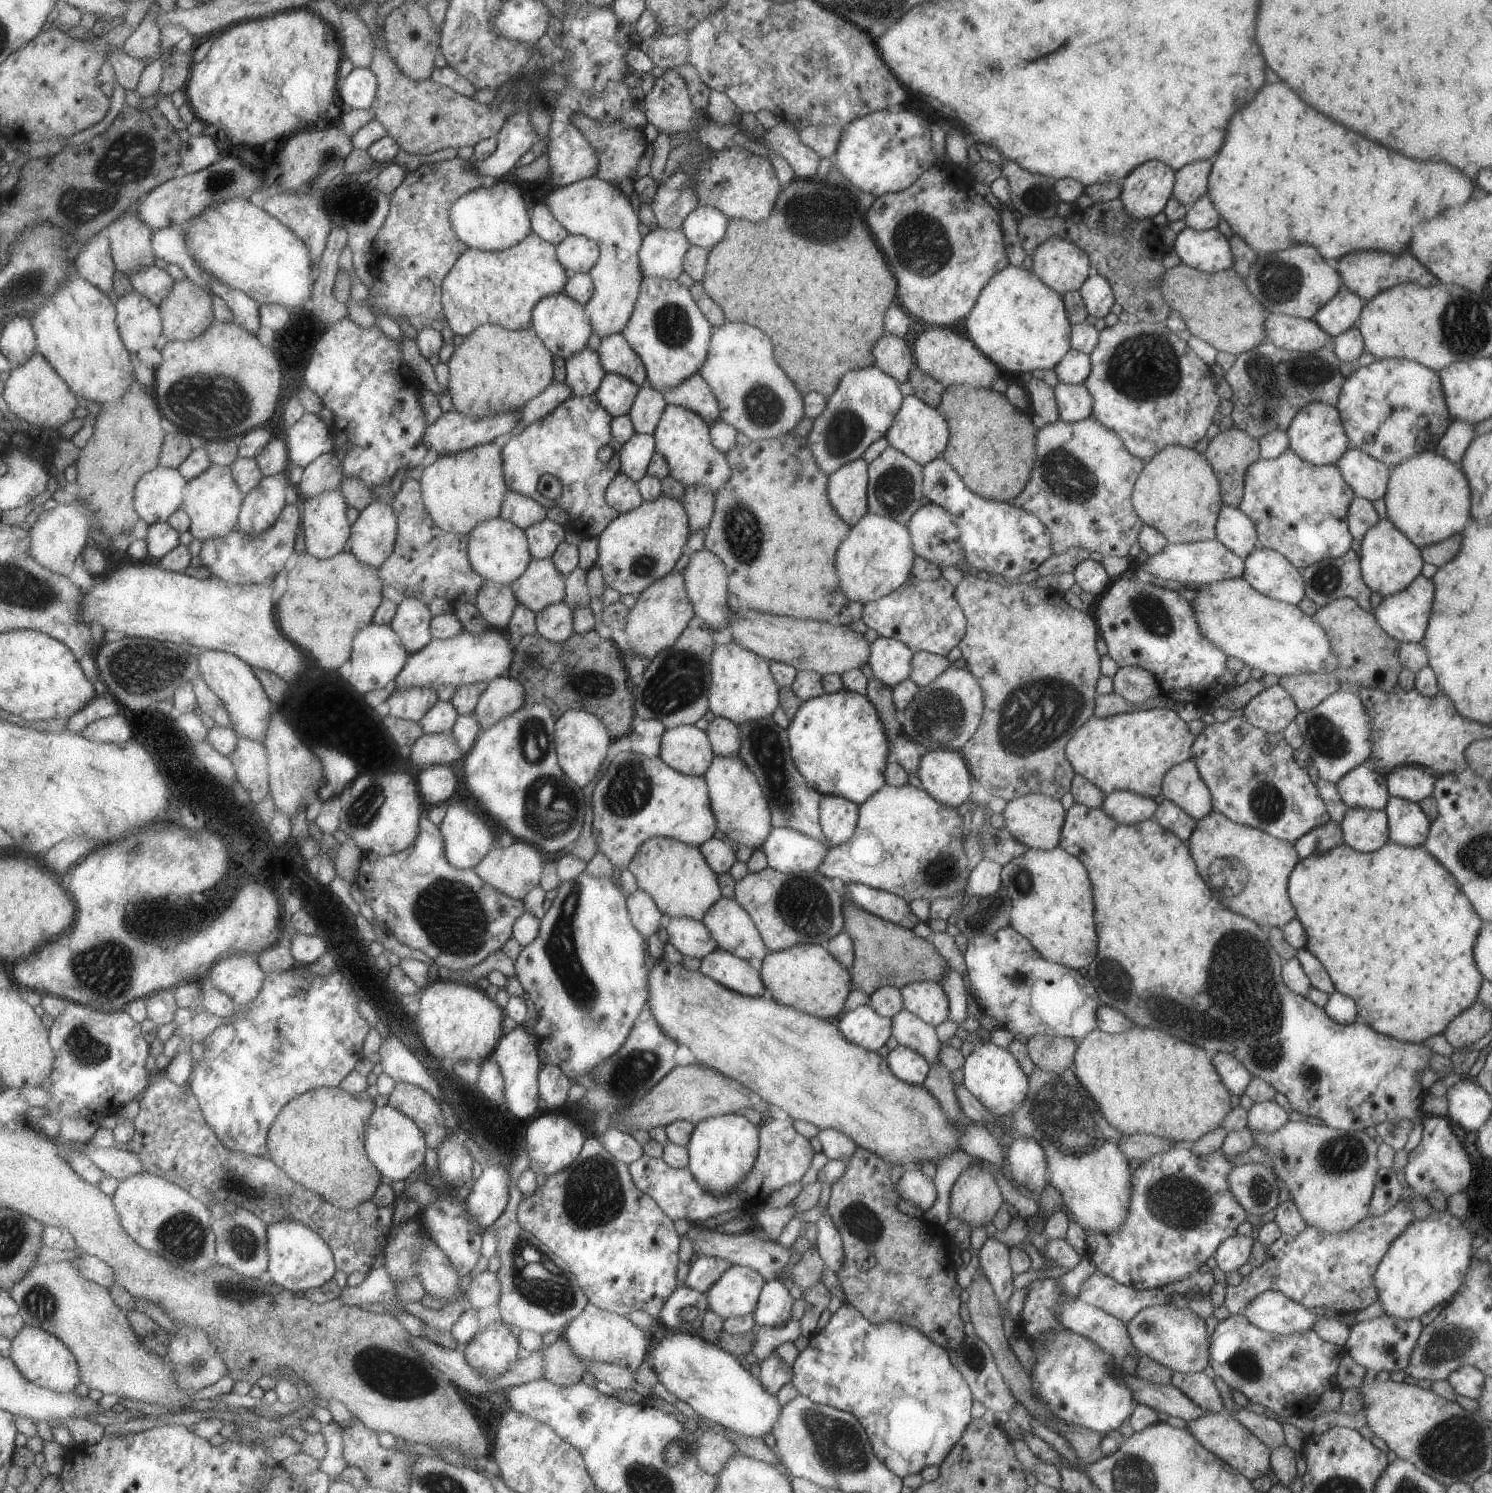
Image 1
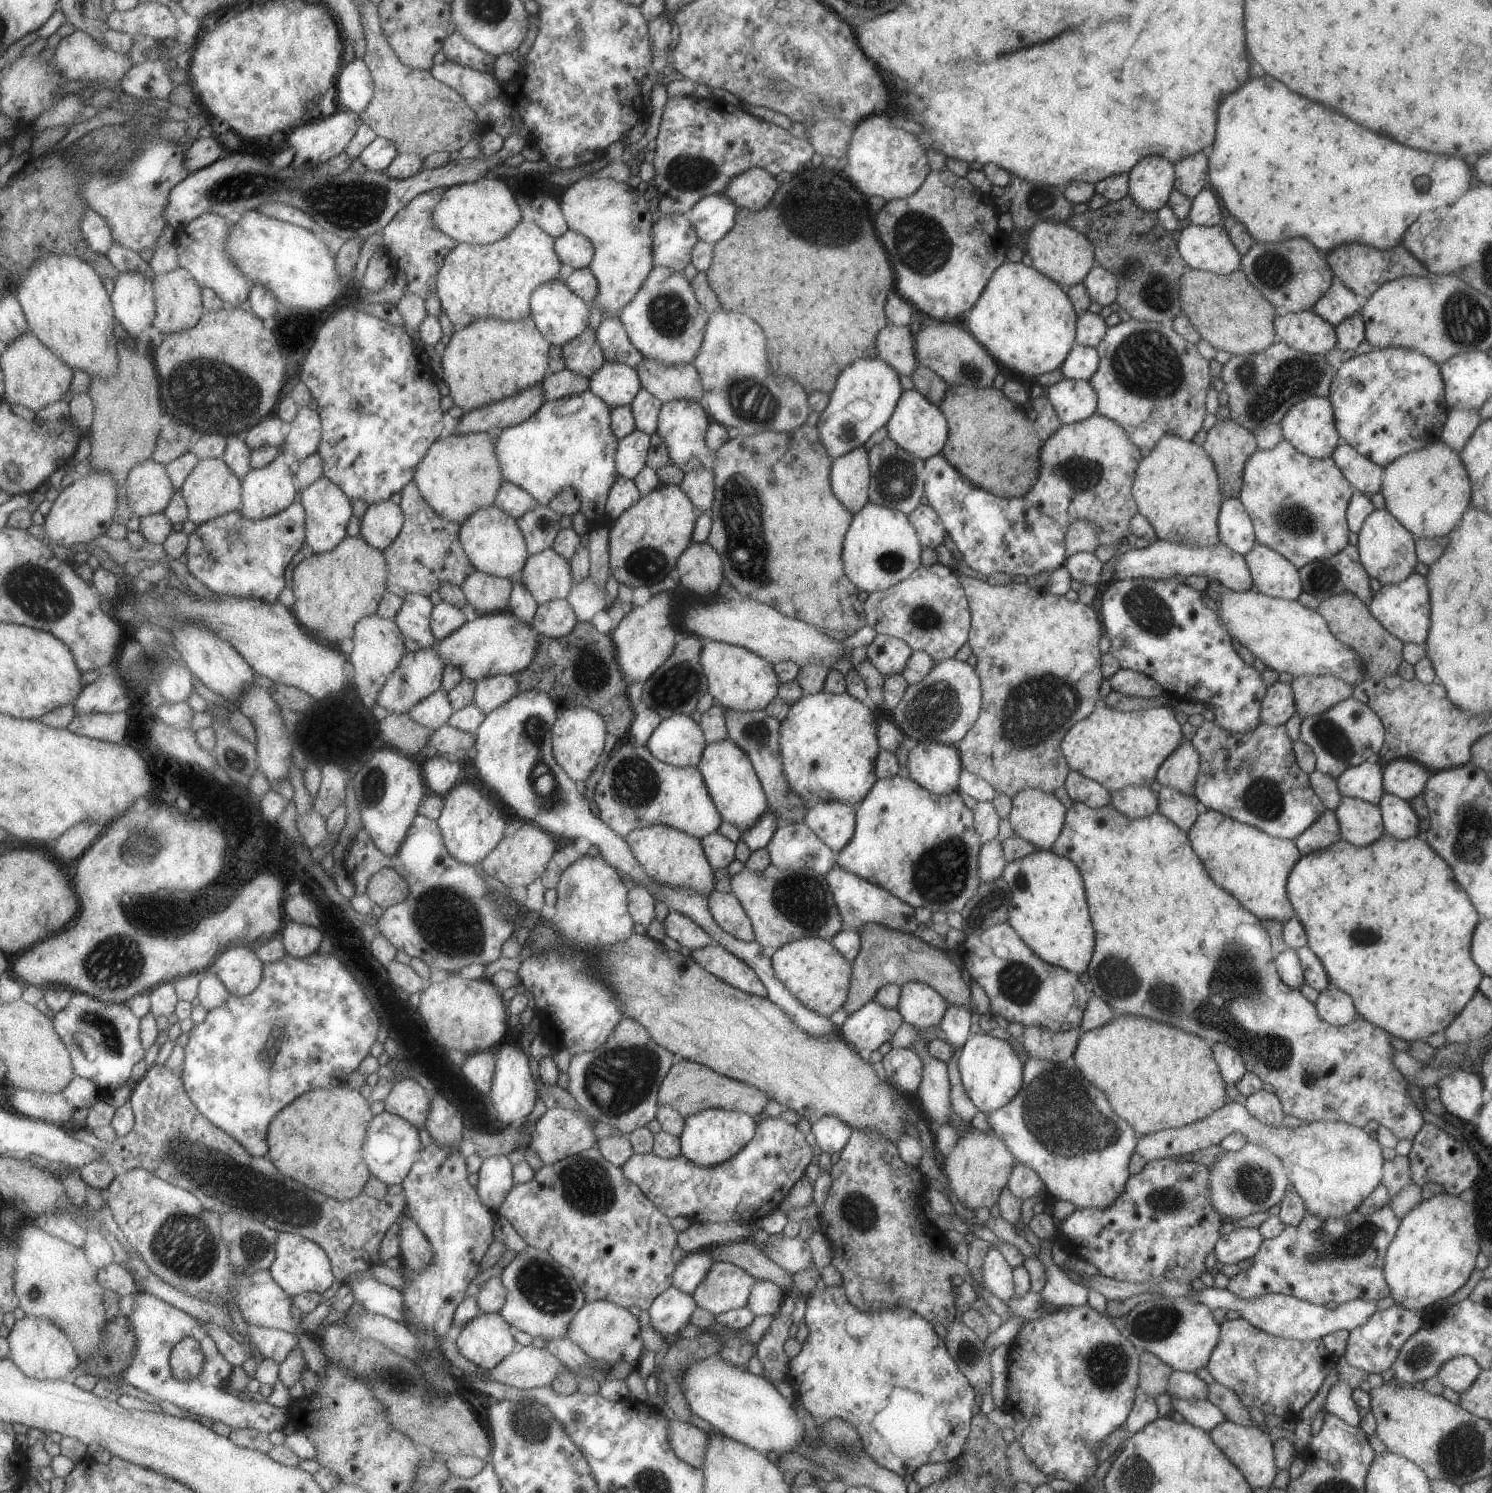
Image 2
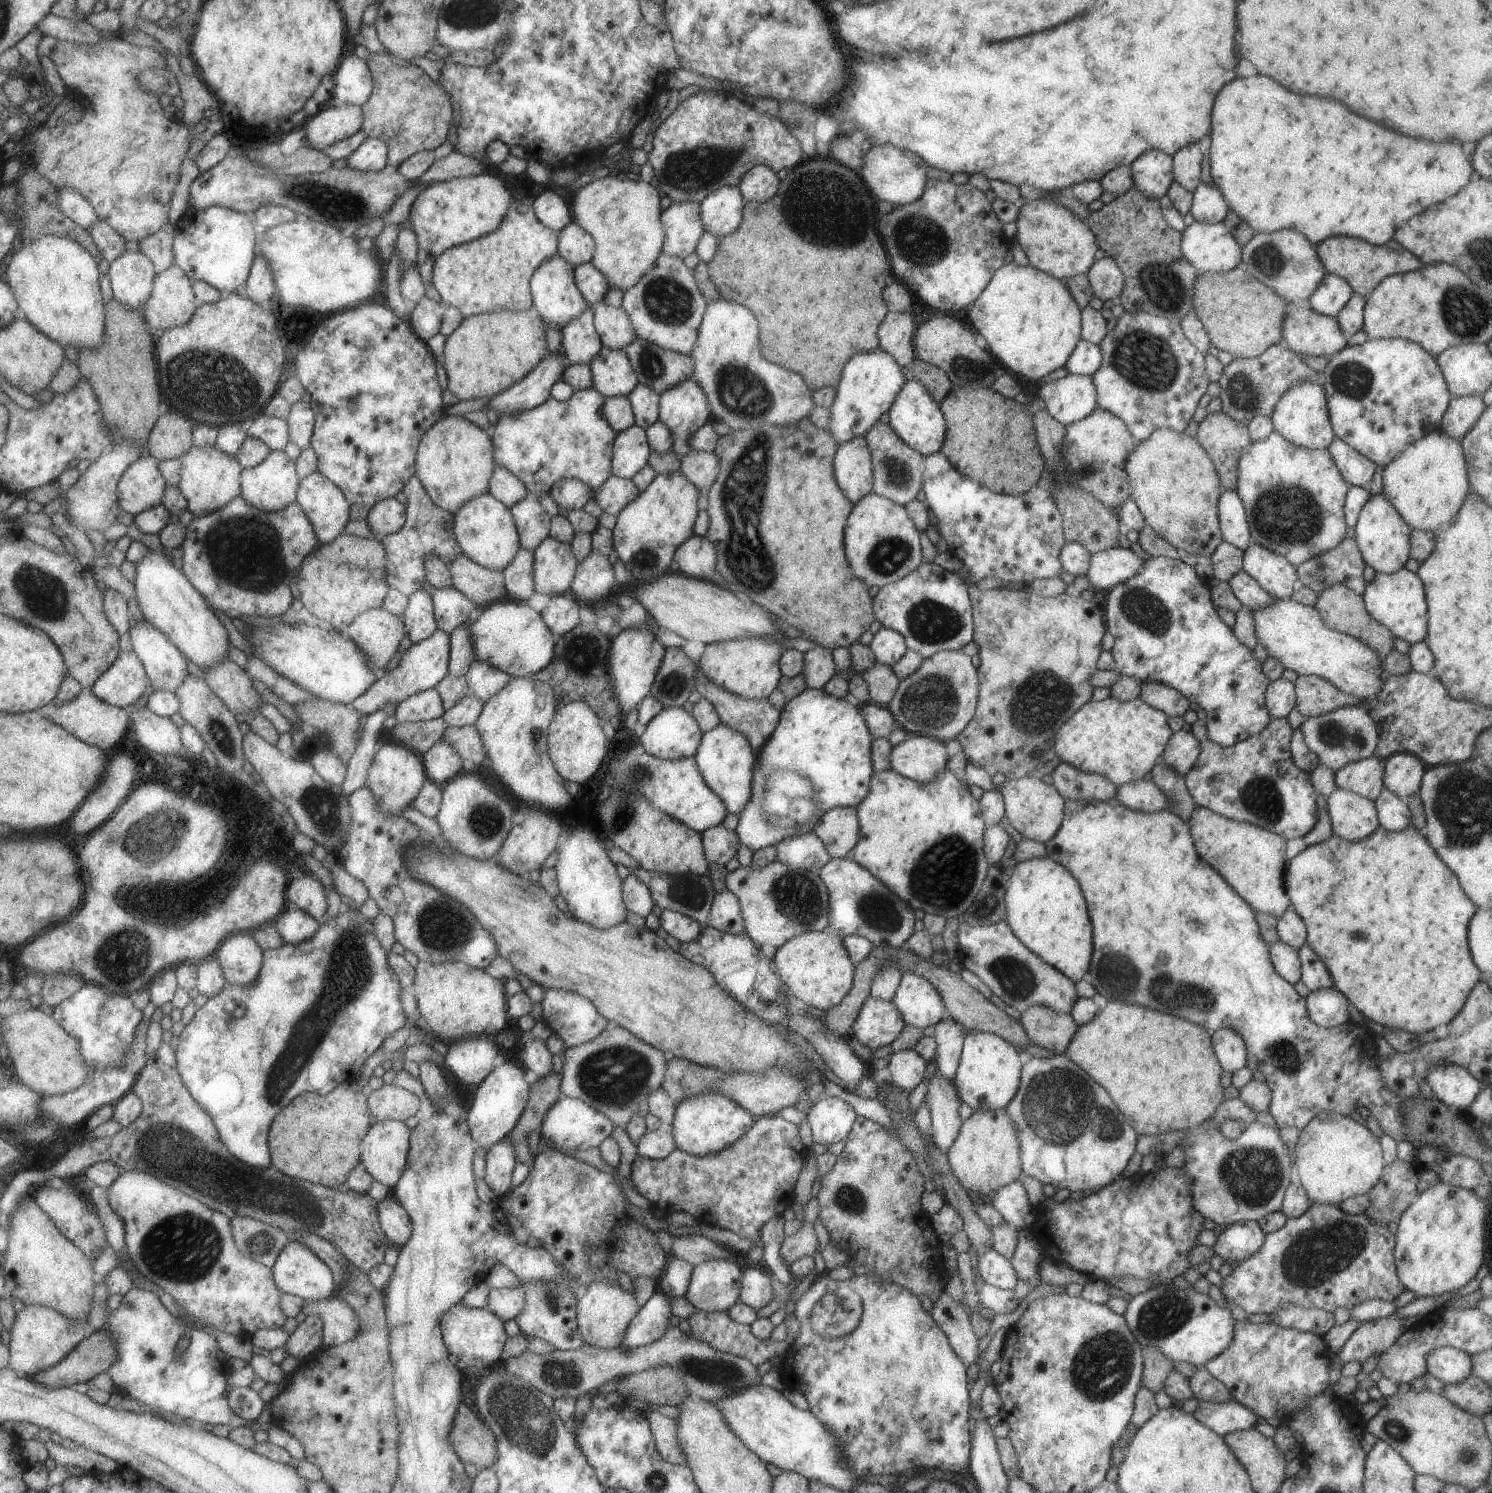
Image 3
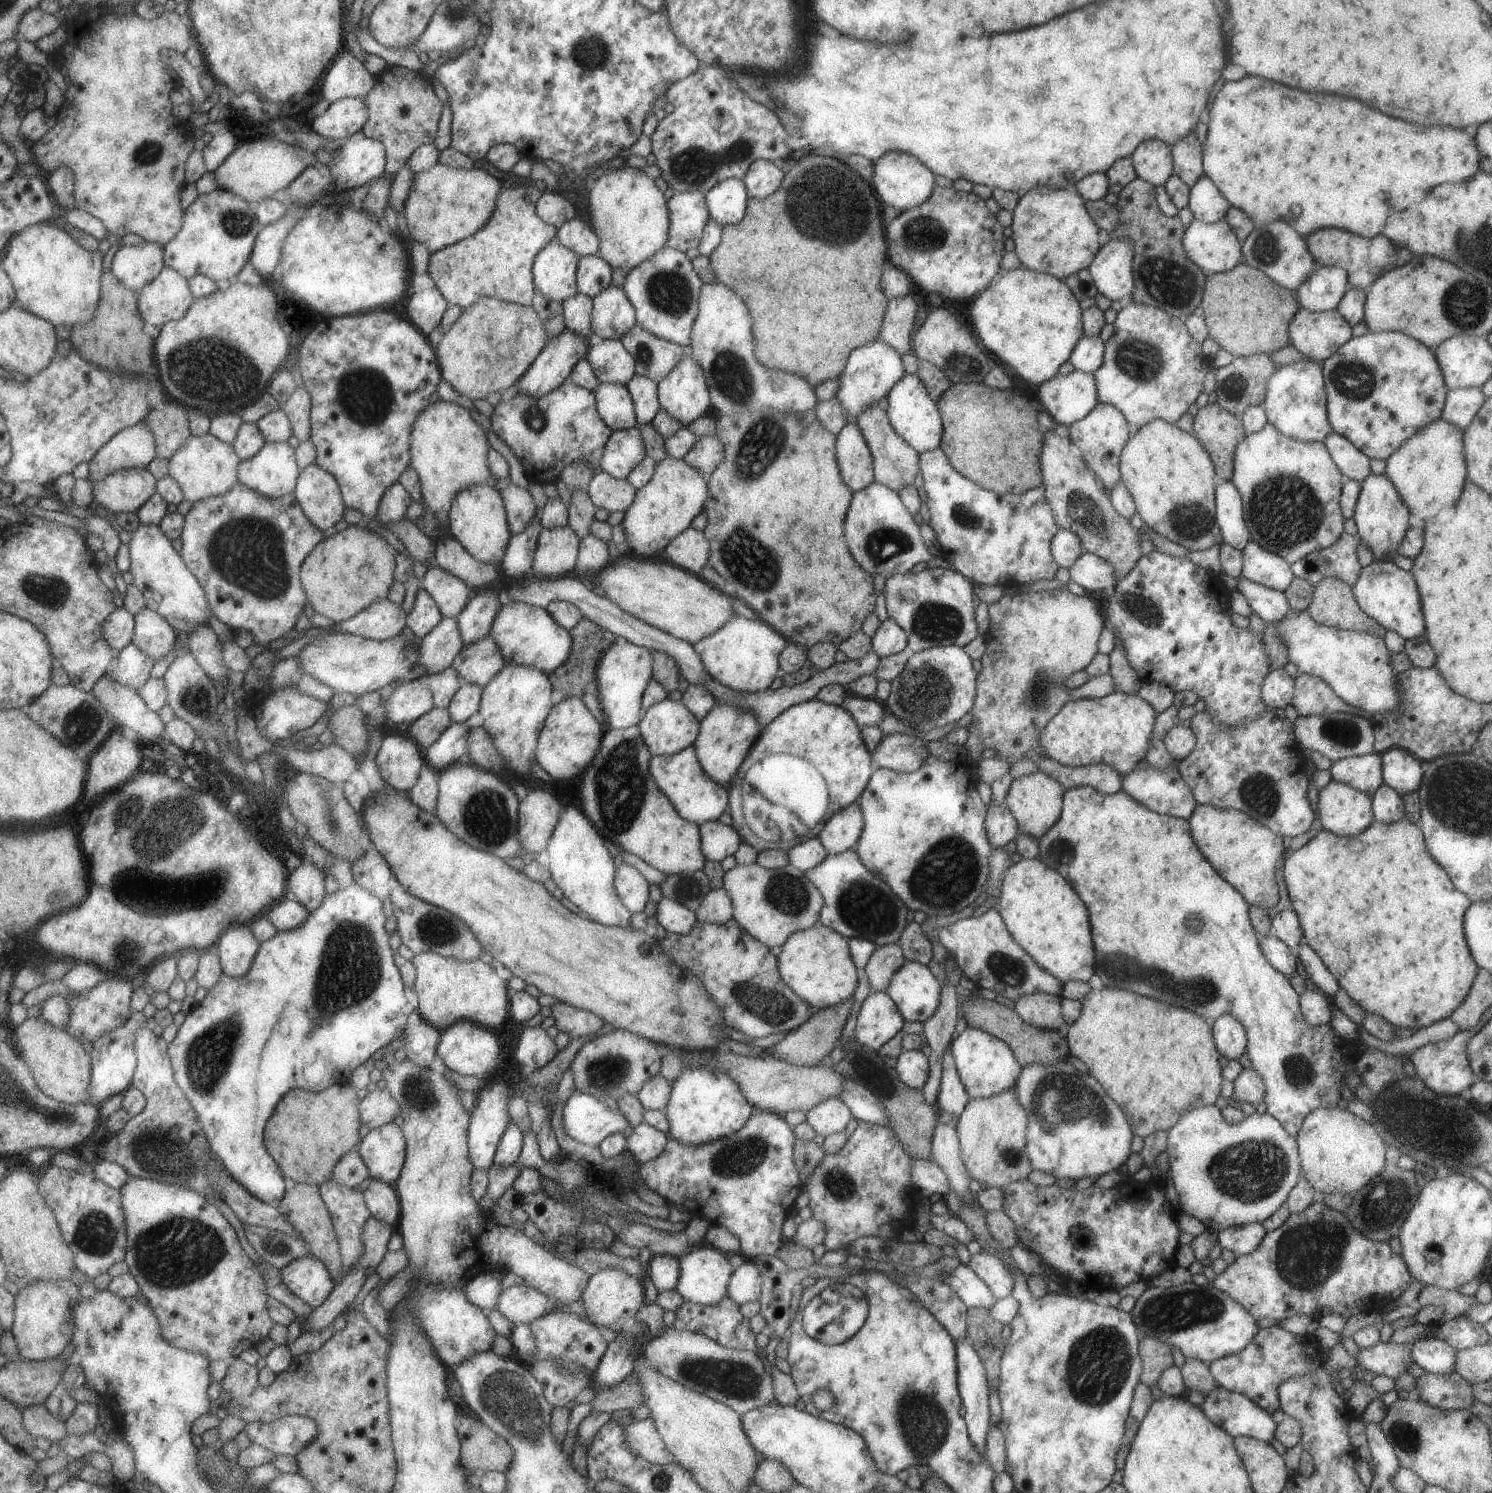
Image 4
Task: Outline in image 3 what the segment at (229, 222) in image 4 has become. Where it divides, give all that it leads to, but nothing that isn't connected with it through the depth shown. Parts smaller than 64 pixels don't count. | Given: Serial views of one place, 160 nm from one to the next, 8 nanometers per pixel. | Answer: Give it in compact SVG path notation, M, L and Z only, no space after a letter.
M219 205L199 210L190 207L176 227L174 238L175 265L184 268L193 281L205 281L226 295L239 293L247 298L248 280L255 264L258 246L257 236L259 234L260 229L253 226L247 213L240 213Z

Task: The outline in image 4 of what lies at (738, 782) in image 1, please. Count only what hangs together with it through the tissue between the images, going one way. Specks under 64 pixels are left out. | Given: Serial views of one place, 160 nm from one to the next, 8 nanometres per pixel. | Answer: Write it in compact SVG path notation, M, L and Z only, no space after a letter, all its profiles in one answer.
M715 703L711 710L700 720L698 735L693 743L696 758L702 771L715 784L721 785L726 791L732 785L733 777L760 734L760 724L756 716L748 709L736 705Z

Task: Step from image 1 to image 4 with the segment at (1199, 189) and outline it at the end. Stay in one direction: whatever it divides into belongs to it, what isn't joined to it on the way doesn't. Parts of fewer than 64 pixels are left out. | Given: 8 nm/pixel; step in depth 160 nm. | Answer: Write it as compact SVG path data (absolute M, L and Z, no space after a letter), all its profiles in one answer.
M1191 131L1170 147L1172 172L1183 184L1192 187L1199 177L1204 176L1202 169L1202 146Z

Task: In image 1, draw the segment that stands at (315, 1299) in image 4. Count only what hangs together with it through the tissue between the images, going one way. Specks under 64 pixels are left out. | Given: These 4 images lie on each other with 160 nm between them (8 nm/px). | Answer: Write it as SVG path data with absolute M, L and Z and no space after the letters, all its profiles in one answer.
M282 1220L268 1226L269 1276L273 1281L295 1292L308 1292L322 1287L332 1280L337 1272L336 1256L329 1243L307 1224Z

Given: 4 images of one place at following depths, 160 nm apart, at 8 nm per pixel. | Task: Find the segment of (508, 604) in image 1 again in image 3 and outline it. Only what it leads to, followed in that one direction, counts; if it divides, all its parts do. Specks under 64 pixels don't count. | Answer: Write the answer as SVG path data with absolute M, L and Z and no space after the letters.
M466 554L459 555L450 566L452 572L453 584L465 596L468 596L477 606L485 609L497 601L507 600L507 591L505 590L505 573L504 571L494 571L474 560L471 560Z

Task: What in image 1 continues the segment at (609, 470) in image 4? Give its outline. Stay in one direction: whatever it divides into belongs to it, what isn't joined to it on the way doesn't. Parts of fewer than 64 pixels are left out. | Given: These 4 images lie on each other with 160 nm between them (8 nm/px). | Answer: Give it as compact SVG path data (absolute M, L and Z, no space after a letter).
M634 433L620 446L620 472L637 482L646 475L646 468L654 452L653 435Z

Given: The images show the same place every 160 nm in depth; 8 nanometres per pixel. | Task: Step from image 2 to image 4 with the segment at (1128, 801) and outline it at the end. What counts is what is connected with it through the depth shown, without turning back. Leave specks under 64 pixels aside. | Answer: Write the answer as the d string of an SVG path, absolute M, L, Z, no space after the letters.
M1175 762L1166 769L1156 769L1151 766L1145 768L1145 770L1133 769L1121 779L1120 790L1151 812L1167 815L1168 817L1188 819L1193 809L1197 806L1191 791L1179 776Z

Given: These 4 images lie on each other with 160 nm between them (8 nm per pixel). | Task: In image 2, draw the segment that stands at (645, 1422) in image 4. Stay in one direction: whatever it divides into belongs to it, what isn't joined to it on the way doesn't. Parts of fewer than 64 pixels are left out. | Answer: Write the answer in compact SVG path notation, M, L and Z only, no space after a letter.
M674 1417L668 1419L668 1425L668 1441L674 1455L696 1469L701 1469L709 1434L694 1425L675 1420Z

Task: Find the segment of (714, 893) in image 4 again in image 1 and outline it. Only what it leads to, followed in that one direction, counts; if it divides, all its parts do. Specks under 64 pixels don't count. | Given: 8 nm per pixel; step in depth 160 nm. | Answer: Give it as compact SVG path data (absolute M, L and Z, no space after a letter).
M721 897L705 911L701 921L717 948L745 960L762 960L767 954L751 917L734 898Z

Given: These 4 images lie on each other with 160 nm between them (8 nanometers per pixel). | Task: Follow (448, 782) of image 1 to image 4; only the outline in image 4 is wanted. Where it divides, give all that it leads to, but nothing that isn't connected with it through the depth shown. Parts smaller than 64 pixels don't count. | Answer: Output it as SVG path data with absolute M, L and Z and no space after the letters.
M453 723L437 742L425 749L426 762L439 772L457 764L469 752L471 729L465 723Z

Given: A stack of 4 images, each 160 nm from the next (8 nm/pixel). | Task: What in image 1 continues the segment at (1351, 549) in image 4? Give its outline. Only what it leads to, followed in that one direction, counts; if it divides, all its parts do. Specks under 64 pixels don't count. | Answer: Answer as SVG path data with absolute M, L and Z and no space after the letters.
M1352 549L1345 552L1343 556L1314 562L1302 569L1300 575L1304 582L1304 596L1318 608L1324 607L1334 600L1347 597L1357 602L1365 612L1371 611L1369 605L1371 591L1361 578L1359 557Z

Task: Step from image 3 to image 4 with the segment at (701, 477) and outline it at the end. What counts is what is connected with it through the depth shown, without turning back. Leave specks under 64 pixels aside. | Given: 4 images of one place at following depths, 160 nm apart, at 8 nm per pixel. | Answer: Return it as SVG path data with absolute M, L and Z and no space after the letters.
M701 436L683 456L685 464L702 474L707 482L714 468L723 460L724 448L715 436Z

